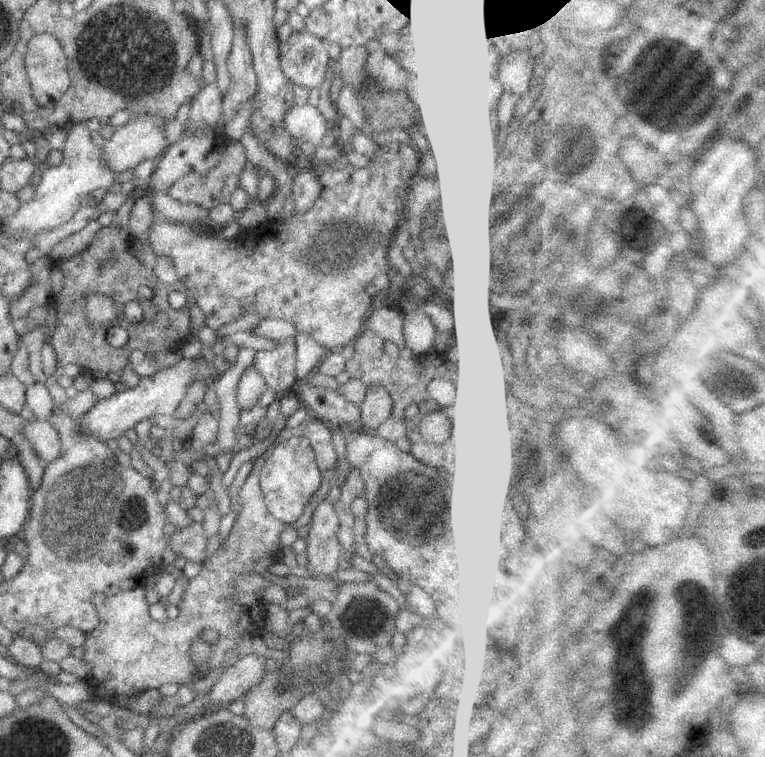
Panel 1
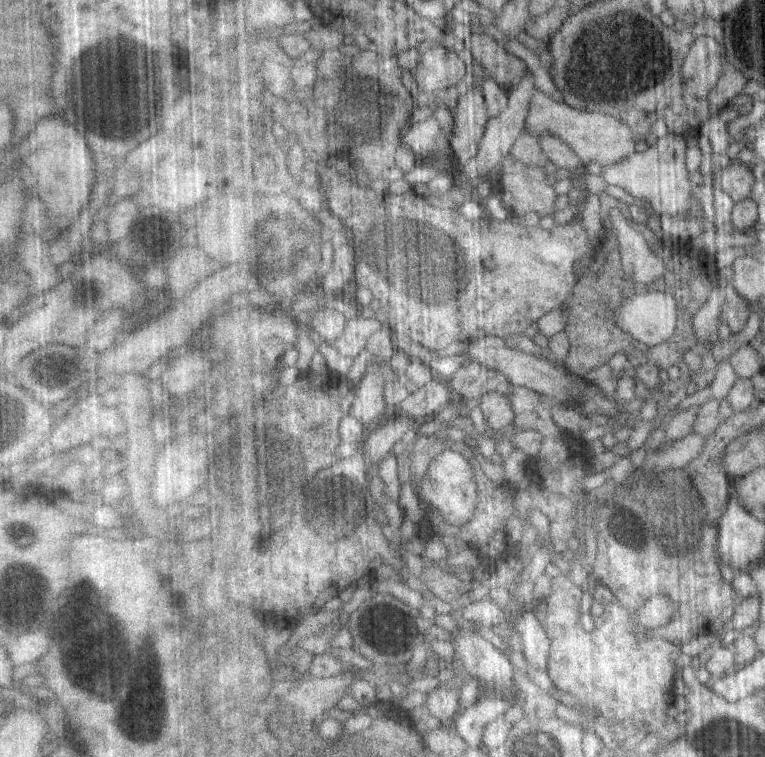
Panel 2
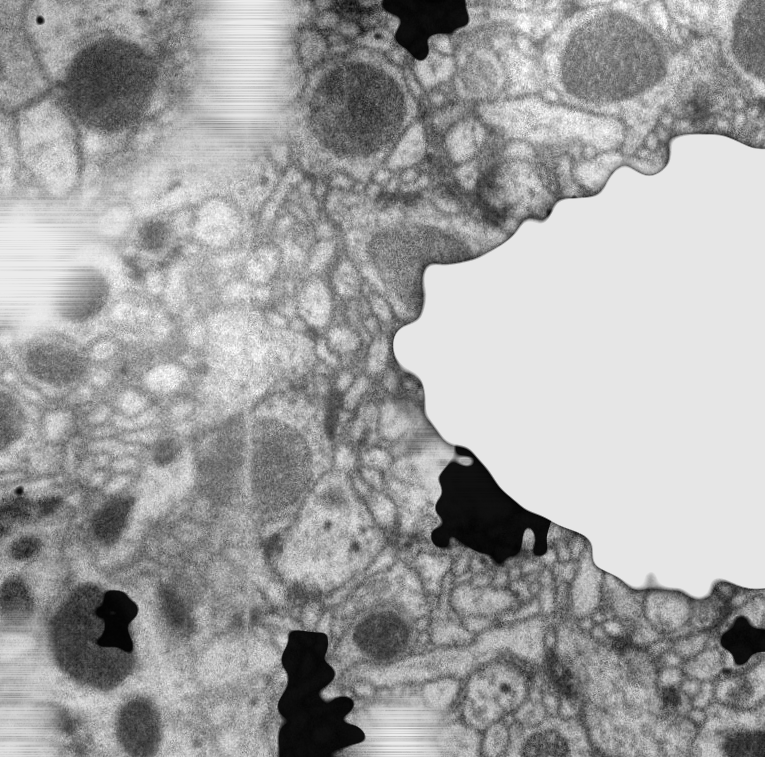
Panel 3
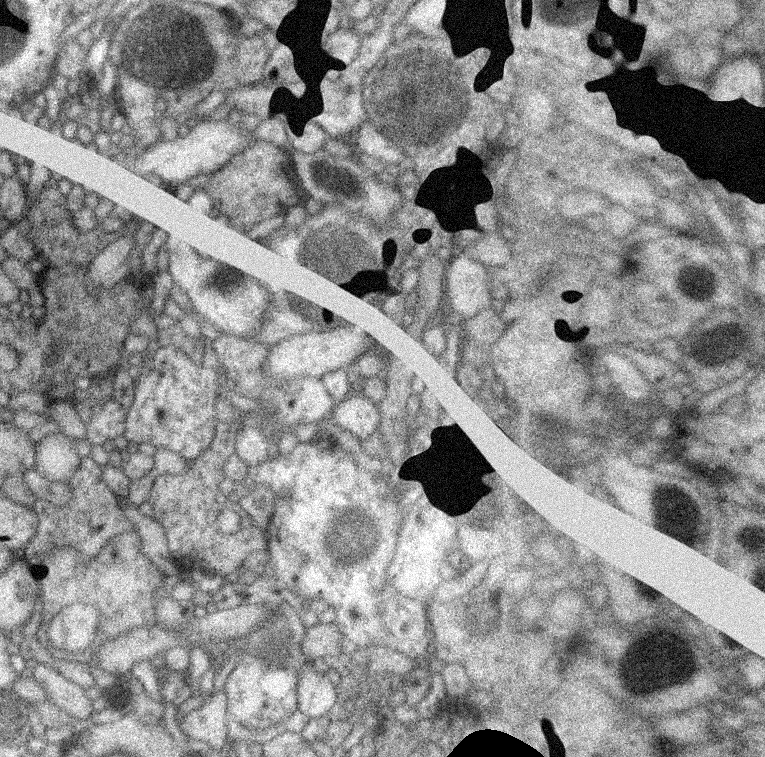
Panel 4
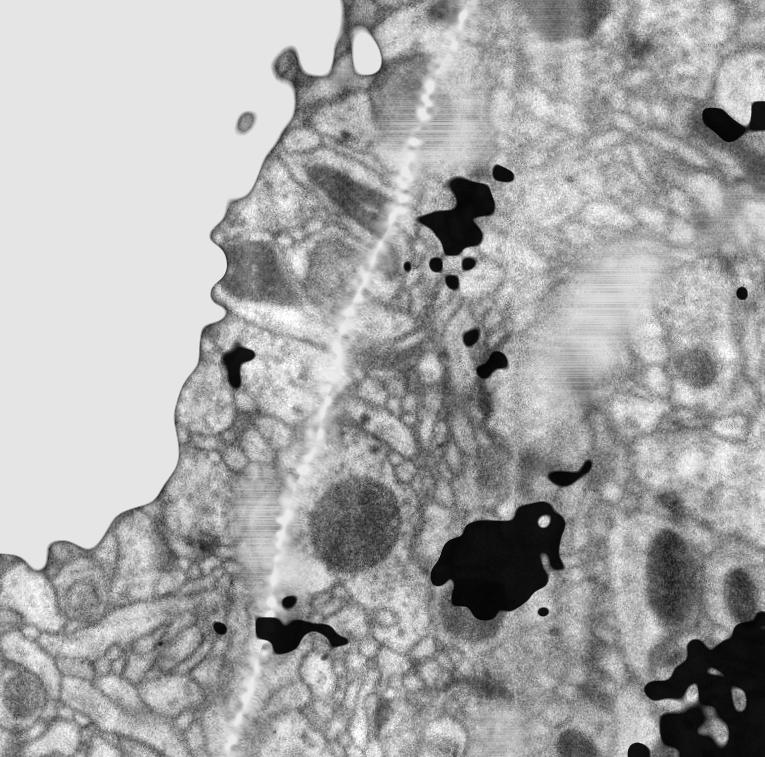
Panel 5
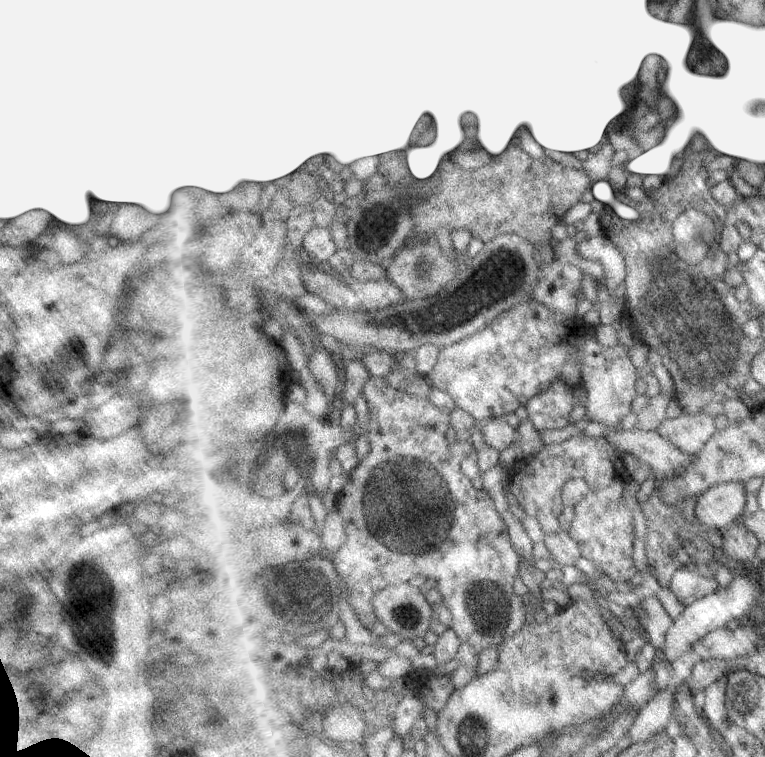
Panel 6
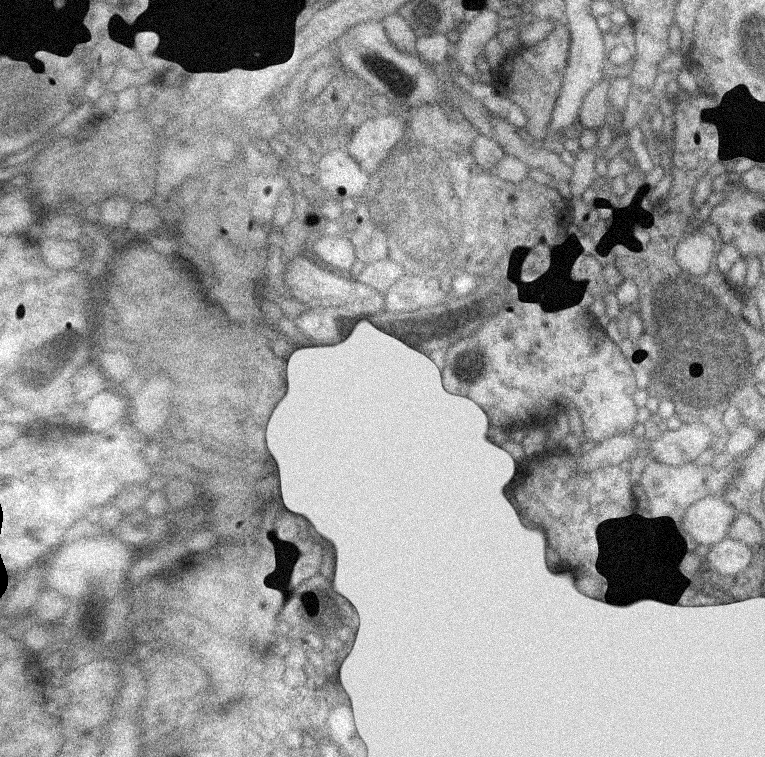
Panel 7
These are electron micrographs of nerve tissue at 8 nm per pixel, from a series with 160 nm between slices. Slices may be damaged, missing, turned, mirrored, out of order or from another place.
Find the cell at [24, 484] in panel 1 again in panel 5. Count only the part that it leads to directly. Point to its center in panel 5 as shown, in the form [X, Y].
[23, 588]

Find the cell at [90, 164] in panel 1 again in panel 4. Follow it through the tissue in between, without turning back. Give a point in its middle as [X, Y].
[209, 145]

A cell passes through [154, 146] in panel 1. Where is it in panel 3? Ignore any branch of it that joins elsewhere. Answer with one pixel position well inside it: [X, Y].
[531, 118]

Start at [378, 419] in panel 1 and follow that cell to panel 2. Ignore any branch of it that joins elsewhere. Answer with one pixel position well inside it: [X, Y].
[369, 407]

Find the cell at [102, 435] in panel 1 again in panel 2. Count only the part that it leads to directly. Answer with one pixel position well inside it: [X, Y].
[523, 370]

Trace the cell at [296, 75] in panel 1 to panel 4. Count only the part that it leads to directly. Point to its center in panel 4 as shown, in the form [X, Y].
[341, 45]

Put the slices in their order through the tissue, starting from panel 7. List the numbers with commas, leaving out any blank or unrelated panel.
7, 6, 5, 4, 3, 2, 1

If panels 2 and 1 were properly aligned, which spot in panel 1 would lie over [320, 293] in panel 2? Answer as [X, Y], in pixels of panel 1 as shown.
[433, 287]

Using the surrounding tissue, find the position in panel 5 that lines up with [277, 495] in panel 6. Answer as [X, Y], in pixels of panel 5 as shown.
[483, 512]

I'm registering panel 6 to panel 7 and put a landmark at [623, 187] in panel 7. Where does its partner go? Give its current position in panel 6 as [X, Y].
[621, 177]

